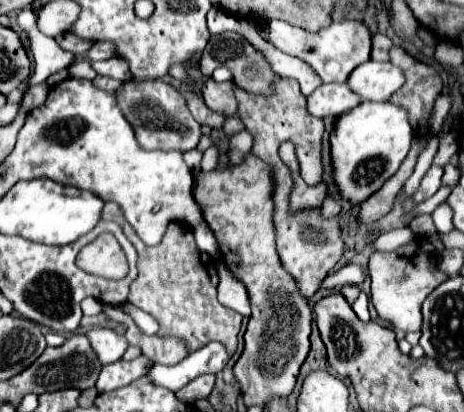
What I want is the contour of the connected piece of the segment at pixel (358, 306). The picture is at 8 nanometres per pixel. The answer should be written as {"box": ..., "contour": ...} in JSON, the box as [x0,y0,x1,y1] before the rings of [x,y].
{"box":[351,292,369,320],"contour":[[[359,292],[359,296],[357,296],[357,300],[351,304],[351,308],[353,308],[353,312],[357,312],[357,316],[361,318],[361,320],[369,320],[369,310],[367,310],[367,294],[365,292]]]}

